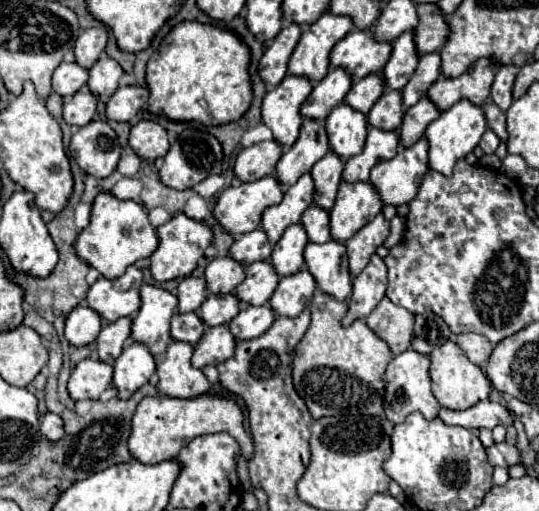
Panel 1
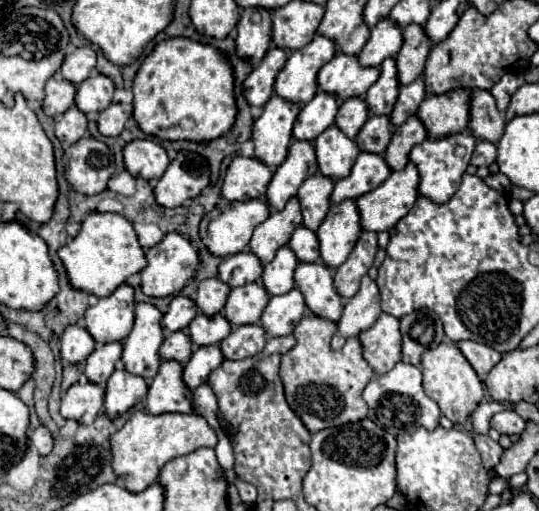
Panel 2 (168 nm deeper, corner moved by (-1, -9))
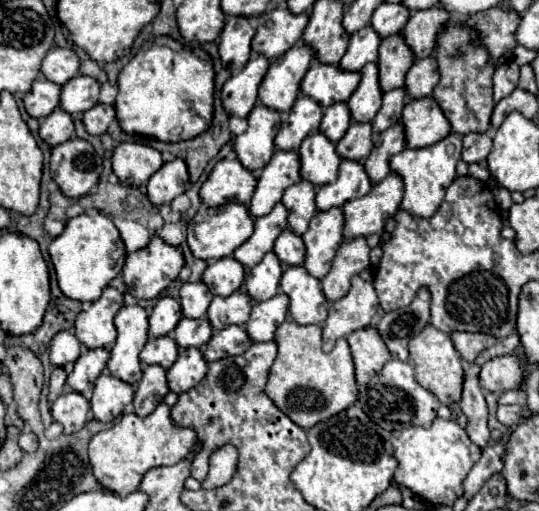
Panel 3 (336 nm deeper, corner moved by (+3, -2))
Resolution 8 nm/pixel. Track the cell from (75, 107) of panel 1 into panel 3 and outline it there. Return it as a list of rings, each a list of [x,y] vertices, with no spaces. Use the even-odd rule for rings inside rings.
[[[60,106],[46,118],[40,120],[40,138],[48,146],[58,146],[74,136],[74,122],[68,112],[64,112]]]

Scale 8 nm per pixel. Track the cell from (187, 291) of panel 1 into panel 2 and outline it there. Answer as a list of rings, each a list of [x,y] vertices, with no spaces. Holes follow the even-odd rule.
[[[178,295],[172,299],[168,313],[162,317],[162,327],[170,333],[184,331],[190,325],[190,321],[196,317],[196,313],[198,313],[196,303],[190,297]]]

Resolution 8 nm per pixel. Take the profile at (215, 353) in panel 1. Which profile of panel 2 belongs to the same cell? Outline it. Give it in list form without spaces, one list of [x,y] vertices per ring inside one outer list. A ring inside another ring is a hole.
[[[208,345],[208,347],[196,347],[190,361],[184,365],[182,379],[188,389],[196,389],[198,385],[206,383],[208,375],[220,367],[224,357],[220,355],[218,345]]]

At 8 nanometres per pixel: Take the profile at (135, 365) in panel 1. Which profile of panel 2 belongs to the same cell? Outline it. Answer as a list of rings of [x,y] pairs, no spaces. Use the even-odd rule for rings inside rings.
[[[116,369],[106,385],[106,393],[104,393],[104,413],[110,419],[120,417],[122,413],[126,413],[128,409],[132,409],[138,401],[142,401],[148,393],[148,385],[144,383],[144,379],[124,371],[124,369]]]

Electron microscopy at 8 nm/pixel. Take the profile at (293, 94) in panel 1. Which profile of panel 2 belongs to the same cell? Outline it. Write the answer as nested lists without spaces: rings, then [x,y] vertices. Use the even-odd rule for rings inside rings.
[[[276,95],[264,105],[262,115],[254,121],[252,141],[254,157],[268,167],[278,167],[288,155],[292,139],[292,125],[298,115],[298,105],[288,103]]]

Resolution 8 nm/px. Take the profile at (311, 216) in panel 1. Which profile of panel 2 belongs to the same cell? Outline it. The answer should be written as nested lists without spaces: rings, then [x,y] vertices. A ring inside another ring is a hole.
[[[298,227],[292,233],[288,247],[294,251],[296,259],[302,261],[302,263],[318,263],[320,261],[316,233],[314,231],[308,231],[306,227]]]

